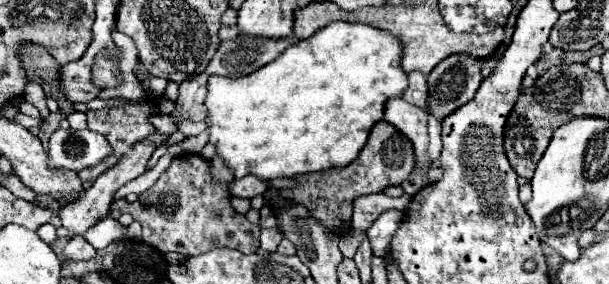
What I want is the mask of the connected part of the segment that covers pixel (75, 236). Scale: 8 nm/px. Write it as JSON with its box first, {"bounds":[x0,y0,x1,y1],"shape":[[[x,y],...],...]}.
{"bounds":[58,131,166,261],"shape":[[[154,131],[148,139],[136,143],[112,169],[108,169],[106,173],[102,173],[102,175],[94,181],[94,185],[84,191],[84,195],[82,195],[78,201],[68,203],[68,205],[64,205],[64,207],[60,209],[58,215],[60,215],[60,219],[62,219],[62,225],[70,231],[70,241],[68,241],[66,249],[64,249],[64,253],[66,253],[68,259],[74,259],[74,261],[78,261],[78,259],[86,259],[86,261],[88,261],[88,259],[94,259],[96,249],[82,237],[82,233],[88,231],[98,219],[102,219],[102,217],[108,213],[114,191],[120,189],[122,185],[126,185],[128,181],[136,179],[138,175],[142,175],[142,173],[146,171],[146,163],[148,163],[148,159],[152,157],[154,149],[160,147],[160,145],[164,145],[164,143],[166,143],[166,135],[162,135],[160,131]]]}

